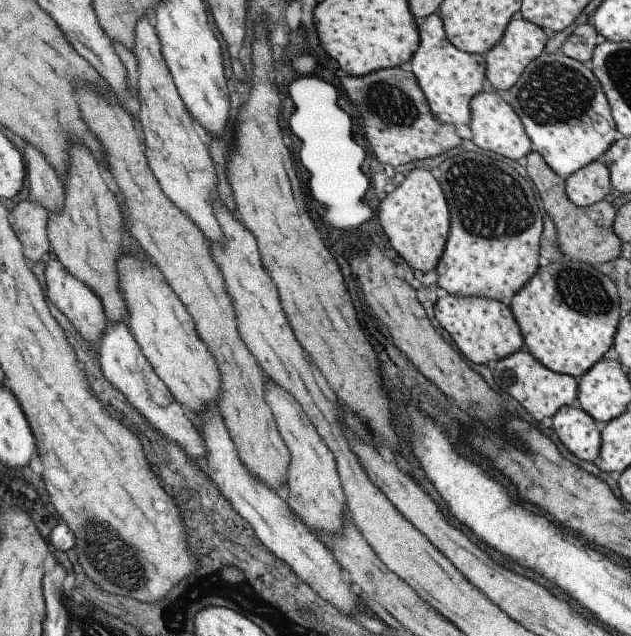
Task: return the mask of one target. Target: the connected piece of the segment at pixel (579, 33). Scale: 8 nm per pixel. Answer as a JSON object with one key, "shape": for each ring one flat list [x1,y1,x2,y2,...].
{"shape":[[592,23,581,24,573,31,571,37,563,43,561,52,575,61,591,61,595,48,605,42,604,36,593,27]]}

